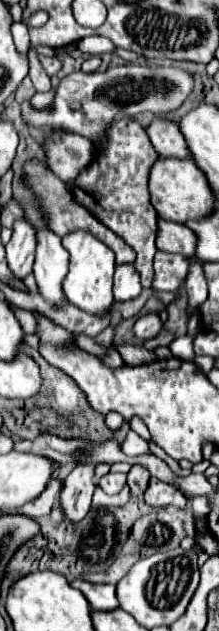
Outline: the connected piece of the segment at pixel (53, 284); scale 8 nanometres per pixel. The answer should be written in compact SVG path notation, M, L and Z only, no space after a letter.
M35 227L35 235L37 235L37 253L33 275L37 279L39 293L53 305L61 305L65 299L61 283L67 275L69 255L61 245L61 237L55 235L53 231Z

